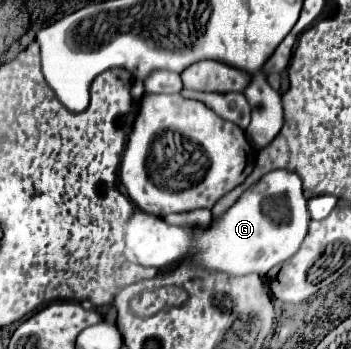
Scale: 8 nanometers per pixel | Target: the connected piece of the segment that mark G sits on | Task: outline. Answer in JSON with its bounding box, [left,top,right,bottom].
[125,170,309,276]

